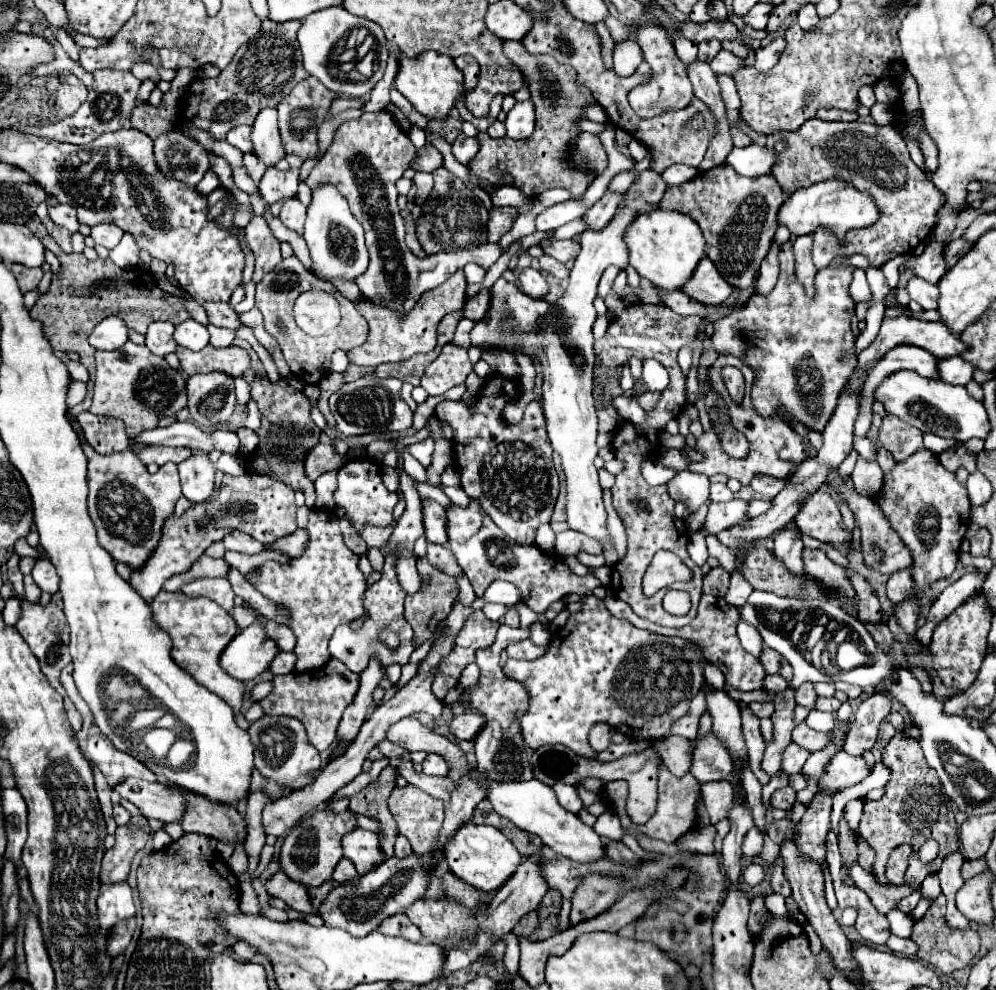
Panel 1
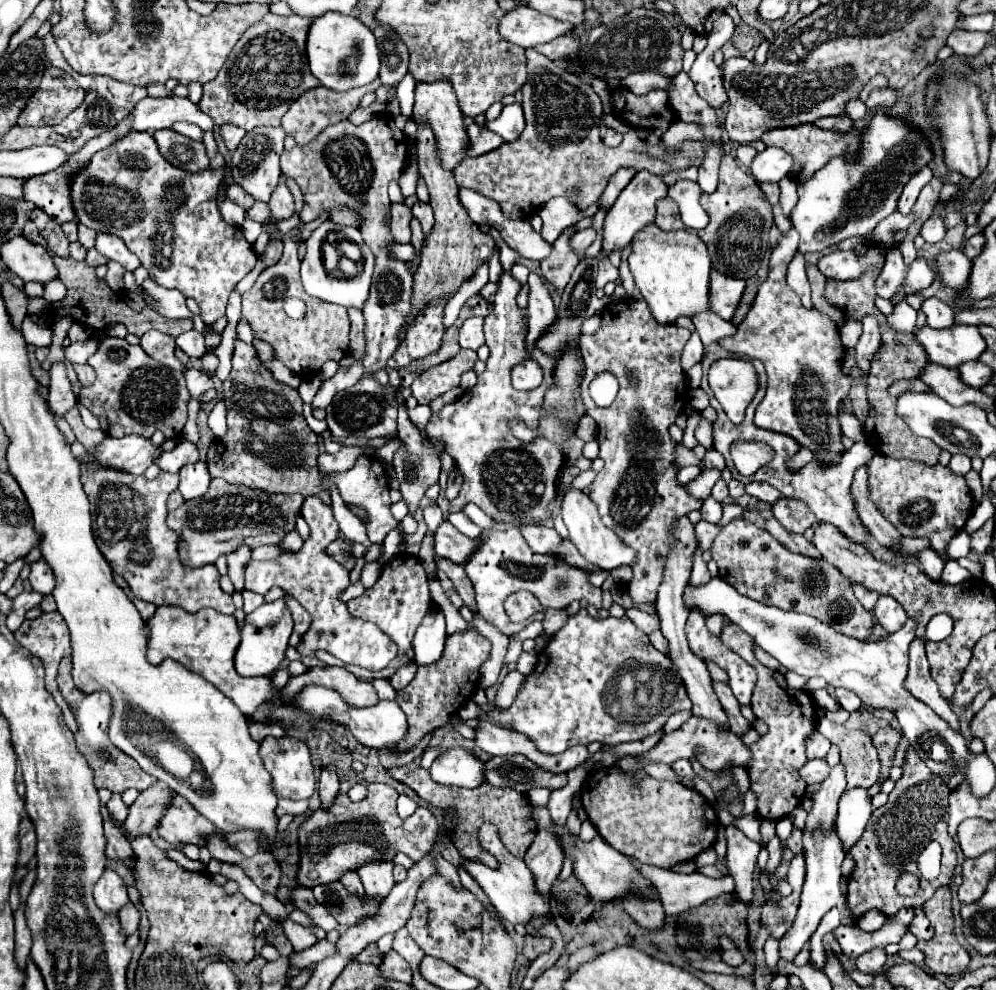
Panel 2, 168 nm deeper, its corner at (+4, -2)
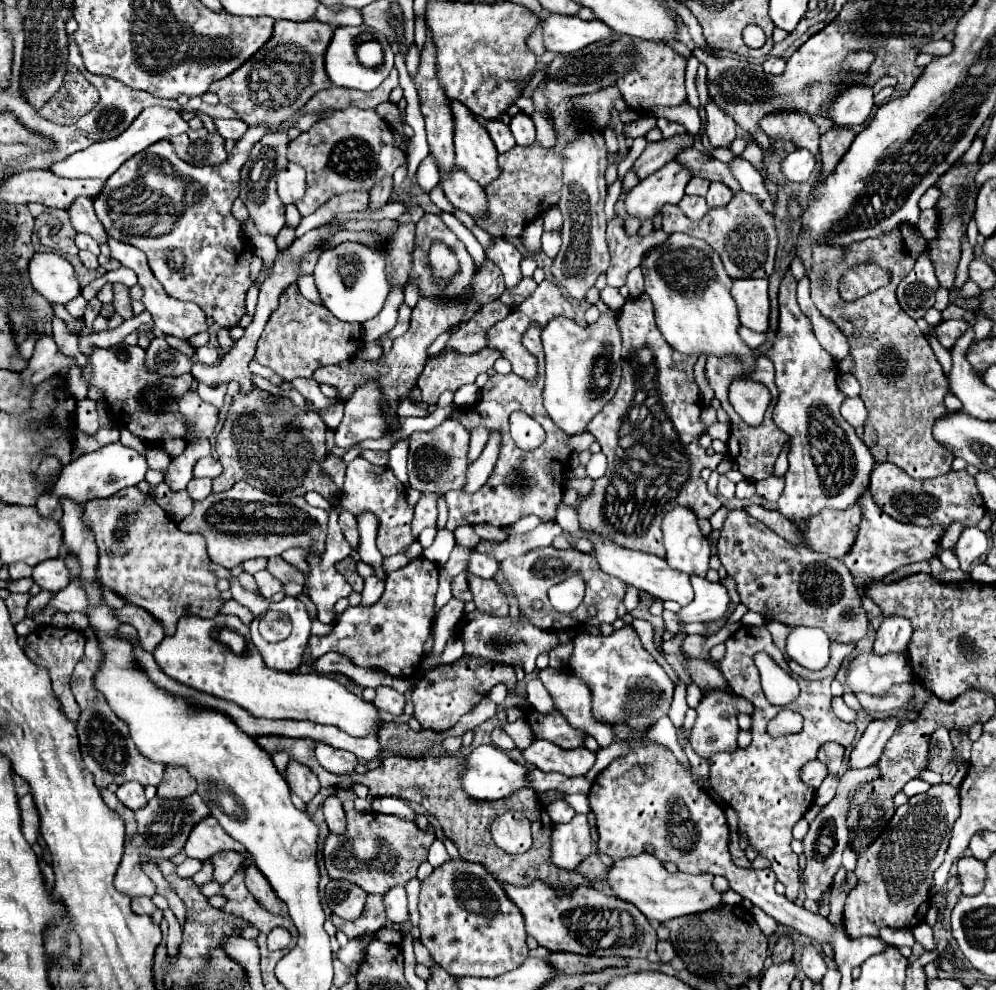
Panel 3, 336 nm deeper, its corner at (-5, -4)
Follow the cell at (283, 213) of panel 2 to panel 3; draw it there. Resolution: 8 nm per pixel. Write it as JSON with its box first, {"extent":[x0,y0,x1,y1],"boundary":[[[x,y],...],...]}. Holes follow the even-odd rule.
{"extent":[276,162,306,204],"boundary":[[[288,162],[276,176],[278,182],[278,196],[284,204],[294,204],[304,196],[306,188],[306,172],[302,166]]]}

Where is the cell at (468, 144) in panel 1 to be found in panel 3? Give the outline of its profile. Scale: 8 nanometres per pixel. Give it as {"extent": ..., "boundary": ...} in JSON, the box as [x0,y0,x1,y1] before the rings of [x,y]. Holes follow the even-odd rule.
{"extent":[486,120,514,154],"boundary":[[[490,120],[488,124],[486,124],[486,130],[488,130],[488,134],[490,134],[490,138],[494,140],[494,144],[496,144],[496,148],[498,148],[498,152],[500,154],[504,154],[504,152],[508,152],[510,148],[514,148],[514,136],[512,136],[512,132],[510,132],[510,128],[504,124],[504,122],[500,122],[500,120]]]}

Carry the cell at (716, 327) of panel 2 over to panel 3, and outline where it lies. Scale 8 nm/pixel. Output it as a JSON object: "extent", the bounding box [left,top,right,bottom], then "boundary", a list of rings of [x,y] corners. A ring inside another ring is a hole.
{"extent":[740,328,766,348],"boundary":[[[740,328],[740,338],[748,344],[748,346],[752,346],[752,348],[760,348],[764,342],[766,342],[766,336],[764,334],[758,334],[758,332],[754,332],[754,330],[748,330],[748,328]]]}

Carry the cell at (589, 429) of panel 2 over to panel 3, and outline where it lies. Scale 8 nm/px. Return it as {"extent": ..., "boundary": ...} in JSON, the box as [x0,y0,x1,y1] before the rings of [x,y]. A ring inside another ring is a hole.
{"extent":[568,432,594,452],"boundary":[[[584,432],[584,434],[572,436],[572,438],[568,440],[568,448],[570,448],[572,452],[582,452],[582,450],[588,450],[588,446],[590,446],[592,442],[594,442],[594,436],[588,434],[588,432]]]}

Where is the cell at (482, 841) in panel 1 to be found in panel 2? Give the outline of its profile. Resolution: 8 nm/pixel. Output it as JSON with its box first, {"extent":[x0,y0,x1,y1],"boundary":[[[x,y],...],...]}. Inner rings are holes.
{"extent":[461,824,551,924],"boundary":[[[483,824],[479,830],[479,844],[483,850],[491,852],[499,866],[497,868],[489,868],[487,864],[483,864],[481,860],[469,860],[469,858],[461,858],[461,866],[471,874],[471,878],[483,888],[483,892],[487,894],[489,902],[495,906],[497,914],[511,922],[511,924],[529,924],[529,918],[533,914],[551,914],[551,904],[547,898],[539,896],[535,892],[535,884],[533,884],[533,876],[529,872],[529,868],[523,864],[523,860],[511,856],[511,852],[507,852],[507,848],[503,846],[503,842],[499,840],[497,828],[493,824]]]}

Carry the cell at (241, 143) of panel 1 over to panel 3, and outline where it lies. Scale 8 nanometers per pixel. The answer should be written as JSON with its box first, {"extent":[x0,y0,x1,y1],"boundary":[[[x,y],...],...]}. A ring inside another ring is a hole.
{"extent":[212,118,248,140],"boundary":[[[212,118],[212,120],[214,120],[214,126],[216,126],[218,134],[226,140],[228,138],[238,140],[248,130],[248,126],[242,120],[222,120],[222,118]]]}

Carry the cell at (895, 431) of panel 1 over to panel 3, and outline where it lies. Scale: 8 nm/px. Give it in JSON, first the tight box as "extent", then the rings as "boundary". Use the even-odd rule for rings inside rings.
{"extent":[808,222,954,480],"boundary":[[[904,222],[896,226],[892,234],[882,234],[880,238],[866,238],[860,242],[852,242],[852,246],[828,246],[824,242],[812,242],[812,270],[808,272],[808,278],[810,278],[810,296],[812,296],[814,306],[820,310],[820,314],[824,314],[824,318],[832,320],[850,342],[850,356],[854,358],[852,376],[856,376],[856,380],[860,382],[860,388],[862,388],[860,398],[864,400],[866,410],[868,410],[862,440],[868,446],[872,458],[878,464],[892,462],[900,466],[902,470],[906,470],[912,478],[924,480],[924,478],[946,474],[952,466],[954,456],[950,454],[950,450],[940,446],[932,436],[932,426],[936,418],[942,418],[944,414],[948,414],[944,406],[944,396],[948,394],[948,378],[944,376],[942,366],[938,364],[928,340],[920,334],[916,320],[904,314],[904,310],[900,308],[896,300],[896,286],[900,284],[902,278],[906,278],[906,274],[916,264],[916,258],[924,252],[928,244],[926,240],[914,240],[916,234],[918,232],[910,224]],[[860,262],[878,262],[882,268],[892,272],[892,280],[888,286],[856,302],[844,302],[838,294],[838,280],[848,268]]]}

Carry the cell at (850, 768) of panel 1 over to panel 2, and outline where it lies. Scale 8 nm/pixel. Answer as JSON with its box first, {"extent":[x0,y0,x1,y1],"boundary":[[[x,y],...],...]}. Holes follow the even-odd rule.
{"extent":[799,760,831,786],"boundary":[[[807,760],[807,764],[799,770],[799,774],[807,786],[821,784],[829,776],[829,772],[831,772],[831,768],[825,760]]]}

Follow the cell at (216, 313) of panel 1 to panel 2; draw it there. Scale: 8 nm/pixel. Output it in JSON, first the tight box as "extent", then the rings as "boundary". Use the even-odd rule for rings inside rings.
{"extent":[209,340,331,504],"boundary":[[[235,340],[233,370],[223,382],[223,400],[227,406],[227,434],[215,438],[209,454],[209,474],[223,478],[229,484],[259,488],[271,494],[299,492],[307,496],[319,496],[323,504],[331,504],[329,492],[321,486],[321,474],[317,470],[317,440],[319,436],[309,428],[303,416],[303,400],[299,392],[283,382],[277,382],[273,374],[261,364],[253,344]]]}

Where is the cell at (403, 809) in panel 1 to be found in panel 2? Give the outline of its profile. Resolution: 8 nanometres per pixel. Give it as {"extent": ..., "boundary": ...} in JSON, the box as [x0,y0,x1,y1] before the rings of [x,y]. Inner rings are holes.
{"extent":[297,782,437,888],"boundary":[[[373,782],[367,784],[367,796],[361,802],[351,802],[347,794],[339,794],[335,798],[335,804],[327,812],[319,808],[311,816],[307,816],[297,830],[297,882],[301,886],[313,888],[317,884],[329,884],[339,880],[343,872],[355,870],[367,860],[393,860],[397,852],[405,852],[411,860],[419,860],[419,856],[427,854],[437,838],[437,818],[427,808],[419,806],[411,818],[401,820],[395,810],[395,800],[395,788],[391,788],[389,784]]]}

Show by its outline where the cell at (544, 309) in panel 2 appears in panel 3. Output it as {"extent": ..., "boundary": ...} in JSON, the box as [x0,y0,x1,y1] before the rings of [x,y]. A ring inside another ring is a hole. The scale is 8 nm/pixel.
{"extent":[542,310,622,436],"boundary":[[[608,310],[604,312],[598,322],[592,326],[578,326],[576,322],[568,318],[554,318],[544,330],[542,330],[542,342],[546,352],[546,384],[544,384],[544,408],[552,422],[566,432],[568,436],[576,436],[586,432],[588,422],[614,398],[620,378],[622,378],[622,366],[620,366],[620,328],[616,326],[616,318],[620,312]]]}

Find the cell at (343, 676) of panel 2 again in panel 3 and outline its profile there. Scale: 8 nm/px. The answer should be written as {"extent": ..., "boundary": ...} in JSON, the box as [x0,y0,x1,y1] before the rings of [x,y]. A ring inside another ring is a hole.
{"extent":[374,686,404,716],"boundary":[[[378,686],[376,692],[378,692],[374,700],[376,708],[390,712],[394,716],[404,714],[404,696],[402,694],[398,694],[394,688],[388,688],[388,686]]]}

